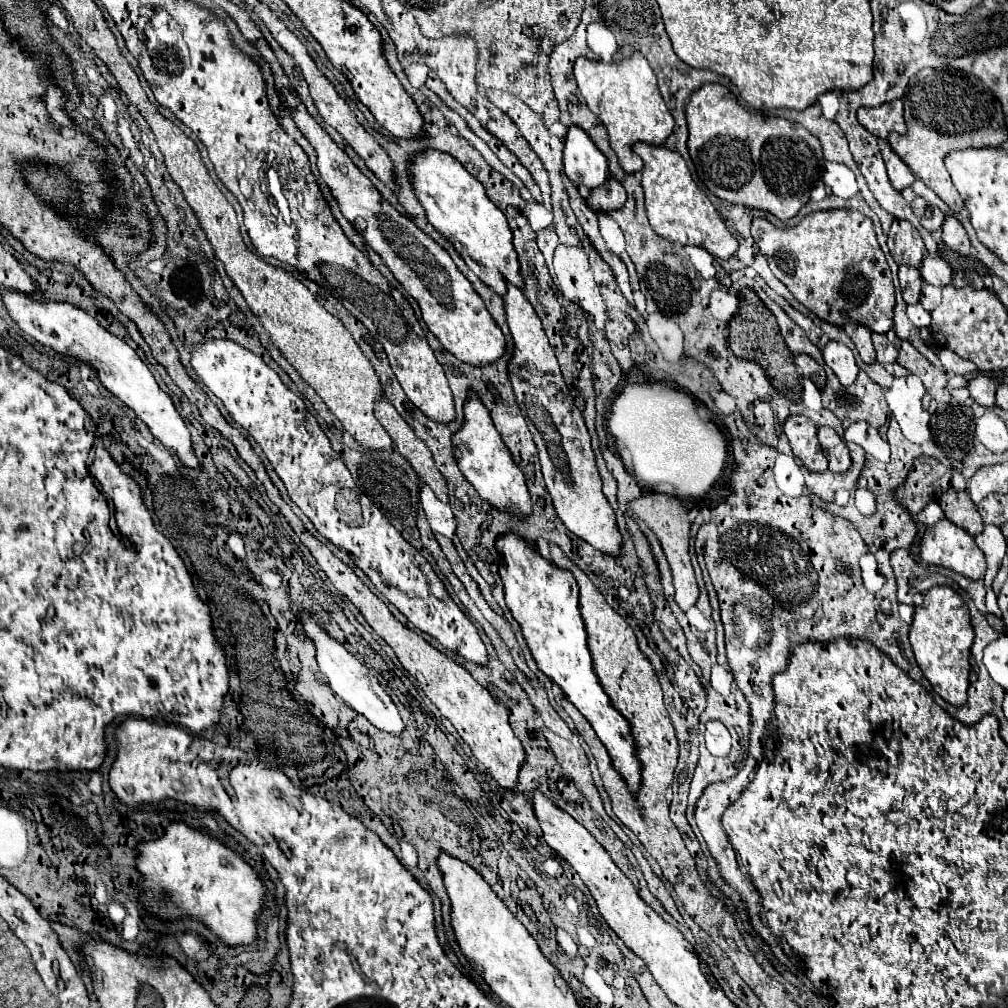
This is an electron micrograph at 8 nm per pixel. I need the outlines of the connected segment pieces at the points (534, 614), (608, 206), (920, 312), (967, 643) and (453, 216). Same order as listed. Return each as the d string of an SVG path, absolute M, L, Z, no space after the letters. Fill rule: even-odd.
M509 533L509 535L501 535L497 539L497 549L503 557L499 573L505 585L505 601L509 611L513 613L513 617L517 619L517 623L521 625L523 637L533 653L533 659L537 661L539 669L555 683L563 689L563 693L567 695L567 699L585 715L585 719L591 723L591 727L595 729L599 741L605 745L611 763L617 767L617 771L621 773L621 777L627 783L627 789L631 789L631 793L635 795L639 791L641 785L641 761L637 757L637 749L635 749L635 741L631 735L631 725L629 721L625 721L625 717L621 717L621 713L617 713L617 709L613 709L613 703L609 701L609 695L603 691L595 669L593 669L593 661L591 661L591 653L587 647L587 631L583 625L583 617L579 613L579 587L577 581L573 579L573 575L569 571L561 571L557 565L545 561L535 549L531 549L521 537Z
M609 175L601 189L591 189L587 203L593 211L611 211L611 209L623 207L625 199L627 199L627 193L623 185L615 177Z
M919 303L907 305L907 315L909 315L911 323L917 327L929 327L929 323L931 323L931 313L925 311Z
M933 587L923 595L923 603L915 607L909 639L915 651L915 659L929 679L933 691L941 695L947 703L961 707L967 701L969 687L969 655L975 639L969 609L963 597L951 587ZM963 607L963 609L961 609Z
M439 151L419 153L411 163L411 173L415 195L425 207L431 225L455 245L467 267L501 297L507 293L507 283L523 291L525 281L519 271L509 223L503 211L485 195L483 185L459 161Z

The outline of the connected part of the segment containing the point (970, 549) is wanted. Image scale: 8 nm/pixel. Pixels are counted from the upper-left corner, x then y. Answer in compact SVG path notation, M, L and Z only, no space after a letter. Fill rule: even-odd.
M949 519L931 525L921 541L921 559L927 565L953 569L969 579L983 579L985 555L975 539Z

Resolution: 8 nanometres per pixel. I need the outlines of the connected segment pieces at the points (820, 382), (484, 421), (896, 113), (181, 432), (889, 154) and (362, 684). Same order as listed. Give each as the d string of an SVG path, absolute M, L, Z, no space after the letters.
M797 355L795 363L797 363L801 375L807 375L809 379L813 379L813 383L819 389L825 387L825 371L823 371L823 367L817 361L813 361L809 355Z
M477 393L469 395L463 411L465 411L463 427L459 429L459 433L453 435L453 455L457 459L461 473L475 487L481 499L485 499L493 509L527 517L527 513L531 511L531 497L525 485L525 477L521 469L515 465L513 455L509 453L505 443L501 441L501 435L497 433L495 425L491 423L489 411L477 399Z
M899 99L879 105L879 107L861 107L857 111L859 123L879 139L887 139L889 133L905 133L903 121L903 103Z
M3 289L1 293L3 293L3 301L5 301L7 311L11 313L13 321L27 335L31 335L33 339L37 339L39 343L43 343L47 347L53 347L61 355L69 355L69 357L75 357L79 361L93 365L99 373L101 383L107 387L107 391L111 391L129 409L133 409L137 413L137 417L143 423L147 423L153 437L157 437L165 447L173 449L187 467L191 467L191 469L201 467L193 453L193 447L191 447L189 429L185 427L181 415L173 407L171 397L159 389L159 385L157 385L155 377L151 375L151 371L147 369L147 365L139 359L139 355L125 341L121 341L117 335L111 335L109 331L105 331L89 313L85 313L83 309L77 309L69 303L35 301L25 293L7 291L7 289Z
M887 141L881 145L881 155L883 155L883 161L885 161L885 167L887 167L887 173L889 173L889 179L891 179L893 187L897 191L909 189L911 183L915 181L915 175L901 161L901 157L897 157L897 153L893 153L893 149L891 149L891 145Z
M297 609L297 617L301 619L303 623L303 629L305 633L315 641L315 647L317 647L317 663L321 667L321 671L325 673L325 677L329 679L329 685L331 689L341 697L345 699L345 703L349 707L353 707L357 713L361 713L371 725L375 725L377 729L389 733L389 735L395 735L395 737L401 737L405 725L401 721L401 715L395 707L395 703L391 701L391 697L385 693L385 689L381 687L381 683L377 681L377 677L357 659L353 657L341 643L337 643L335 639L331 639L313 619L309 619L301 609Z

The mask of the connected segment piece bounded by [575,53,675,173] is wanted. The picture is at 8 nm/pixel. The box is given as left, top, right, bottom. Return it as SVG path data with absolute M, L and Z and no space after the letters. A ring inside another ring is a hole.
M633 53L629 59L611 61L611 63L579 57L575 61L575 79L589 109L605 123L609 133L609 143L617 153L621 167L627 173L641 171L643 161L641 157L637 157L637 153L633 153L631 145L637 141L663 145L675 127L675 119L671 117L657 89L657 79L647 59L641 53Z

